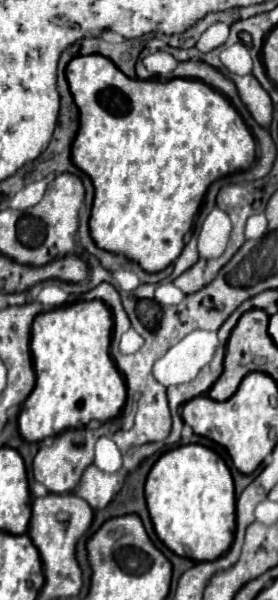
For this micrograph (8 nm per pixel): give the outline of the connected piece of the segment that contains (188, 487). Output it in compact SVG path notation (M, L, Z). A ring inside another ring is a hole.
M186 444L162 454L146 478L146 502L158 538L178 556L196 562L216 560L232 546L236 530L234 480L214 450Z

